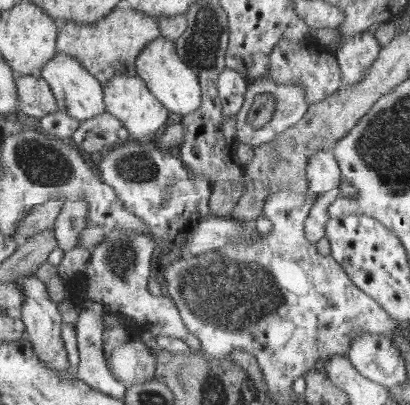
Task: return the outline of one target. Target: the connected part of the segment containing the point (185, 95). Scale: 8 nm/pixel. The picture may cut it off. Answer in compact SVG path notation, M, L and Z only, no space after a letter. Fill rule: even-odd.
M160 36L158 40L148 43L136 59L136 66L137 74L146 81L156 99L160 100L168 111L180 114L184 118L202 106L203 89L199 76L179 55L175 41Z

